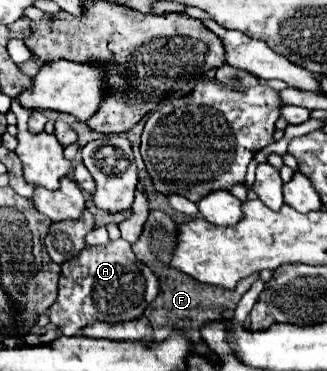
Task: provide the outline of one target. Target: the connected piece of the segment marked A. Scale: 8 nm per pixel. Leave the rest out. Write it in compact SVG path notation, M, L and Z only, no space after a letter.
M118 238L104 246L86 246L74 260L62 264L58 300L50 306L48 320L64 336L74 336L74 332L96 320L118 324L140 318L158 292L158 278L146 268L146 264L138 264L132 246L126 240Z

